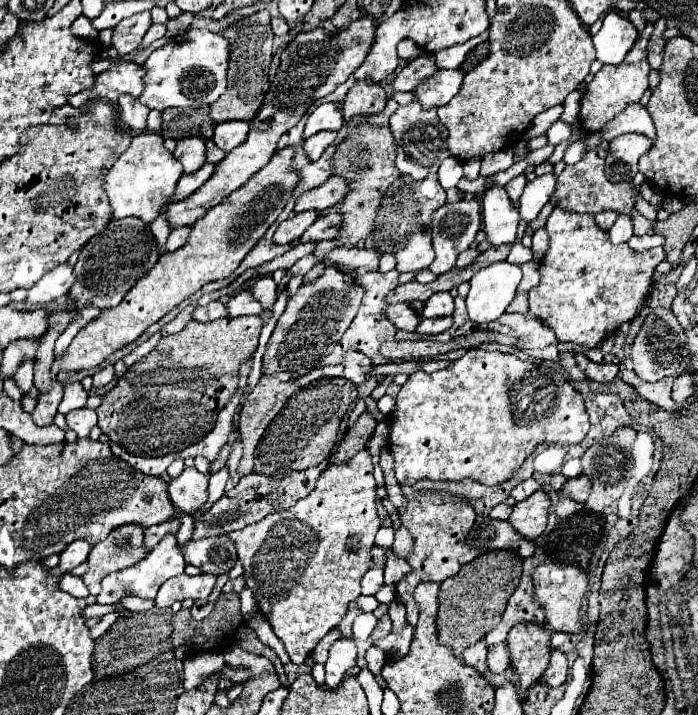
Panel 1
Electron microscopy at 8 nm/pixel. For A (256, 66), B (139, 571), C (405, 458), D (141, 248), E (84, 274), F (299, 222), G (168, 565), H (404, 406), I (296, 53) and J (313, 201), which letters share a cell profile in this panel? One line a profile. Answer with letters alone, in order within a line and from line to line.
A
B G
C H
D E
F
I
J

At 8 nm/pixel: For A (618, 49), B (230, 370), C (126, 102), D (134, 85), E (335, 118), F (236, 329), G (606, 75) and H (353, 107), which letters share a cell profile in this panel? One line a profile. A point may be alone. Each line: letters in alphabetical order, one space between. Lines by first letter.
A
B F
C
D
E
G
H

